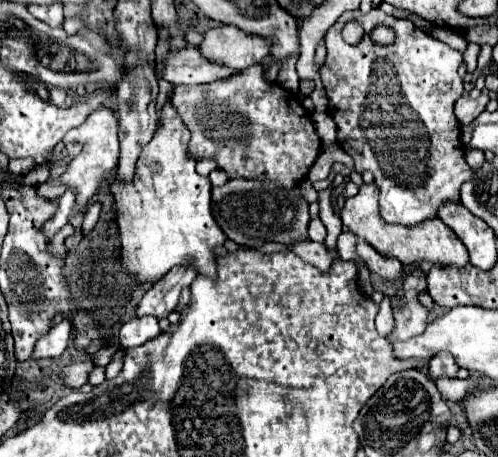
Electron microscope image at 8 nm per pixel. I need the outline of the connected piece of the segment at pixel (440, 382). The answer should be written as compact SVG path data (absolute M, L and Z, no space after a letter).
M472 376L466 380L450 380L450 378L434 378L434 384L438 386L440 394L452 402L460 402L468 392L482 386L480 376Z

